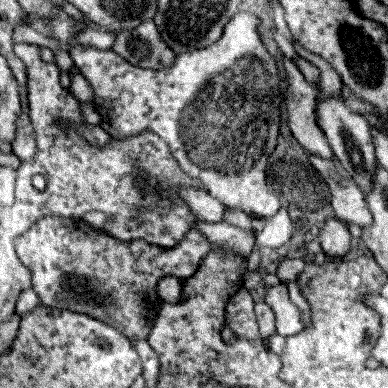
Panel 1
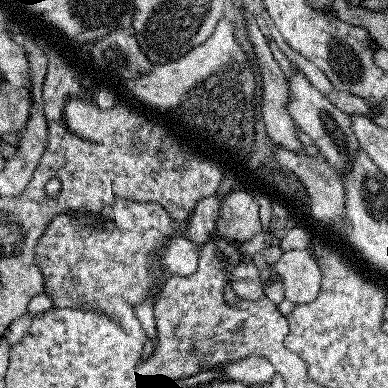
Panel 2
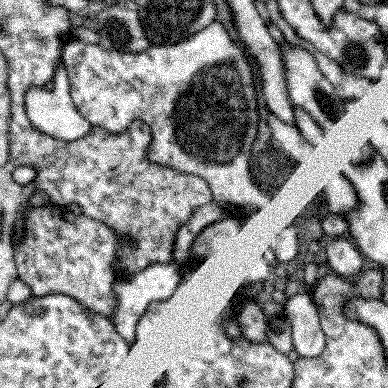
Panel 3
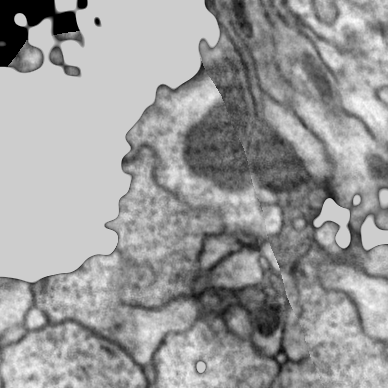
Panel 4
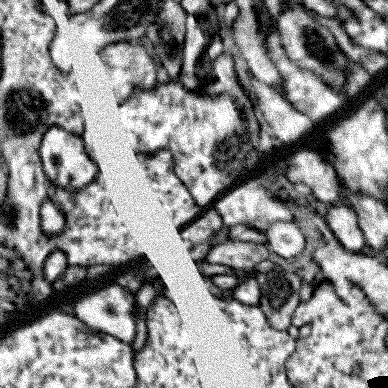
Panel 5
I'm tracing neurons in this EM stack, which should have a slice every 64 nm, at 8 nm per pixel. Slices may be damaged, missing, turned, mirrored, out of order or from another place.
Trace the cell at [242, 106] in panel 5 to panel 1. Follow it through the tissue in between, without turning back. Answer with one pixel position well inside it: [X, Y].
[218, 107]

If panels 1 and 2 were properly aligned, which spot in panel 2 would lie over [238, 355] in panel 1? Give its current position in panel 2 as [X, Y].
[248, 321]

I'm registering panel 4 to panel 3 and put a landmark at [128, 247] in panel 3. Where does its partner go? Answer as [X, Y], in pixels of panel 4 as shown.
[148, 279]

